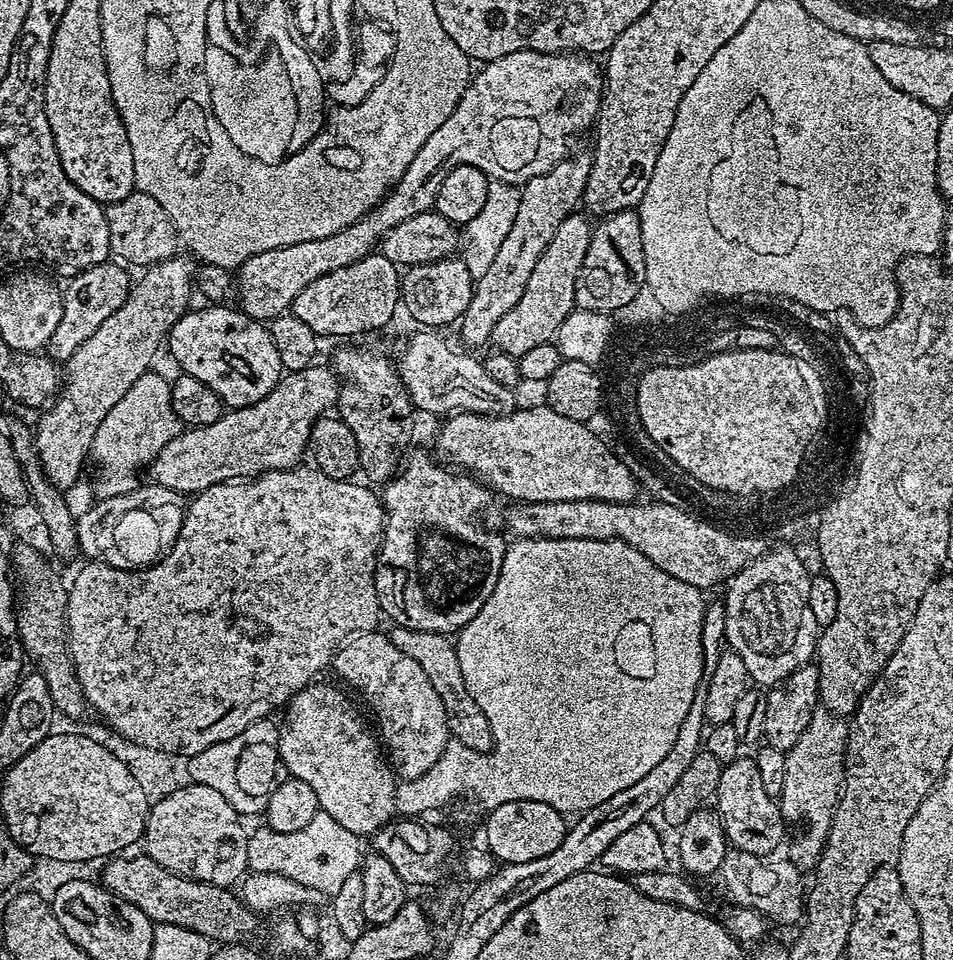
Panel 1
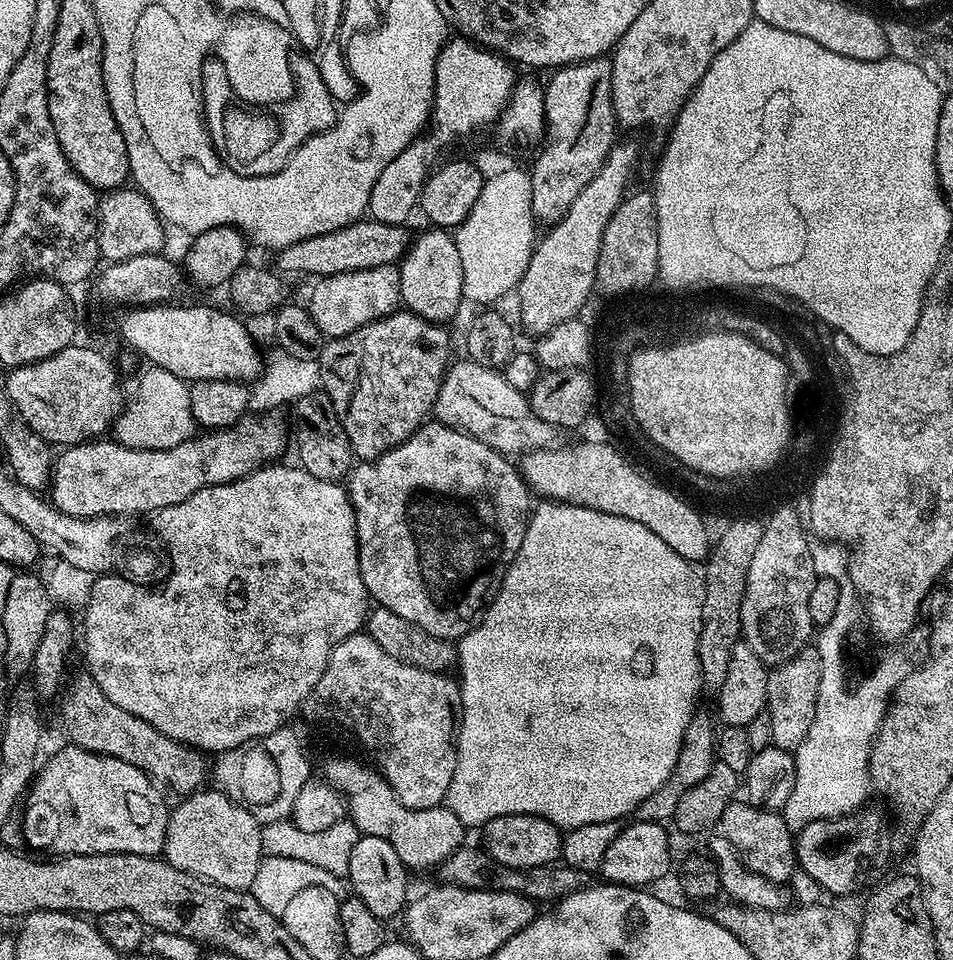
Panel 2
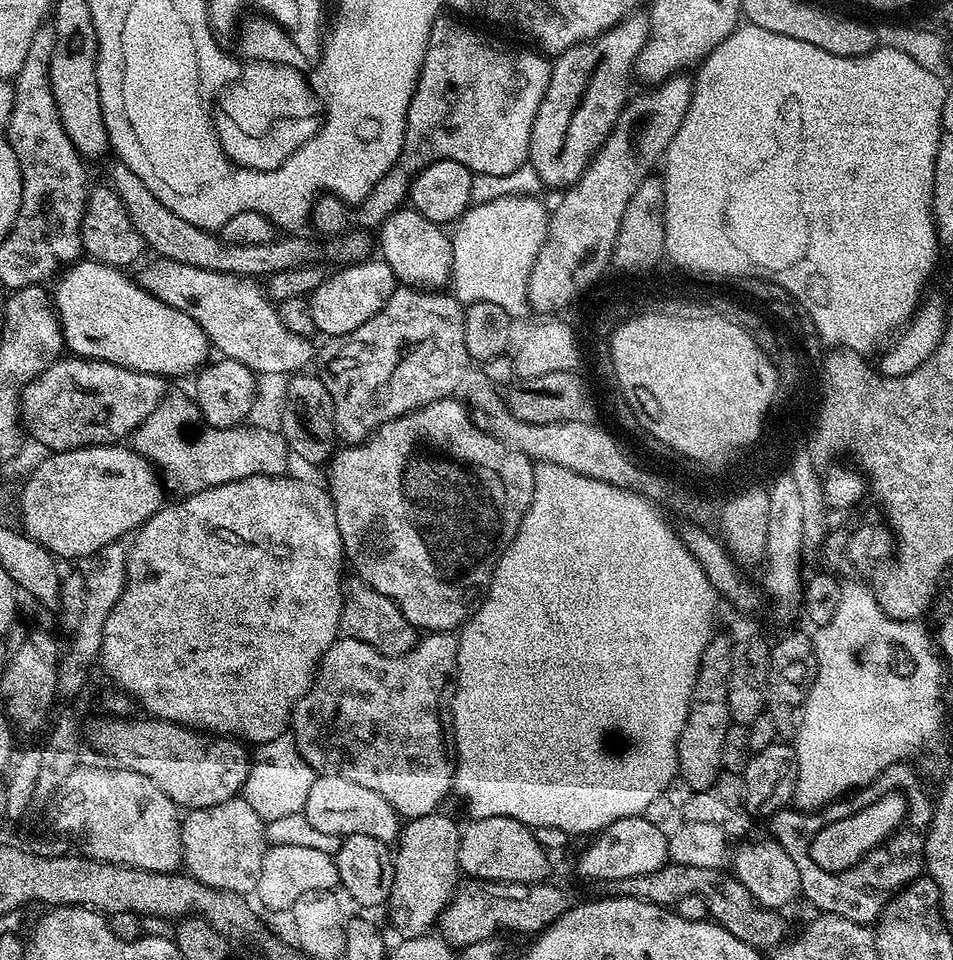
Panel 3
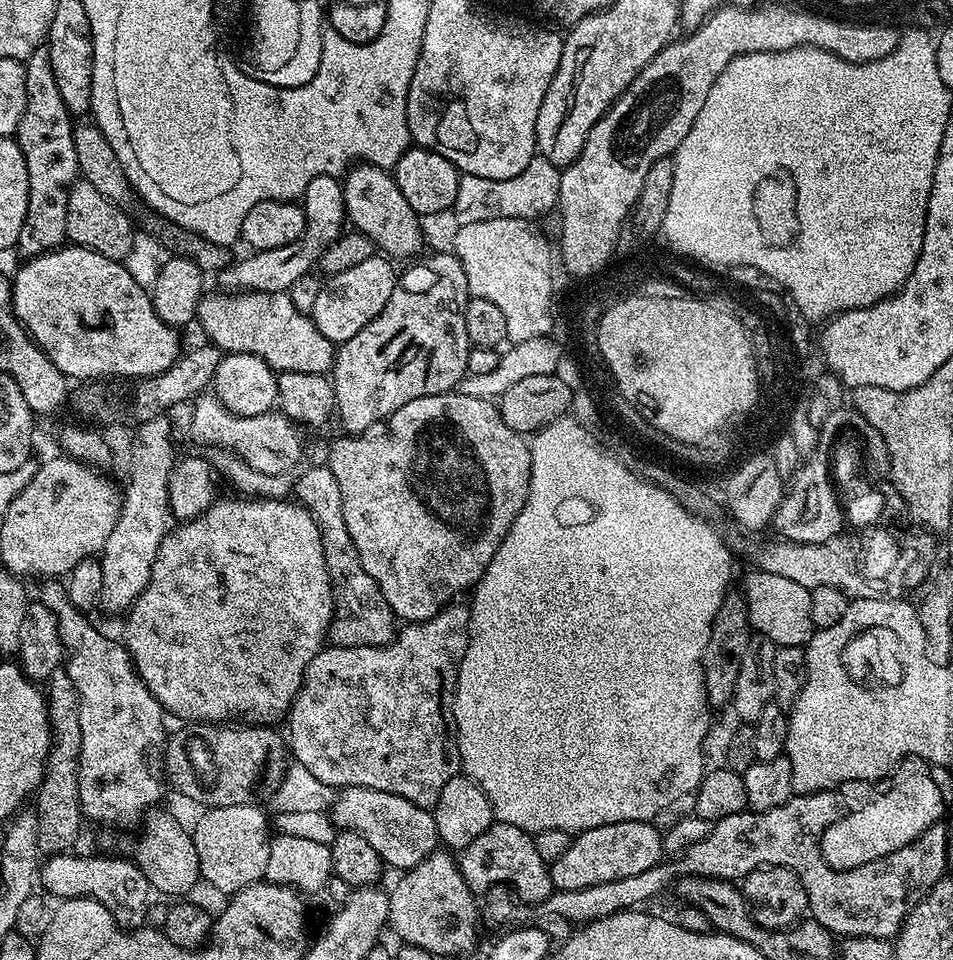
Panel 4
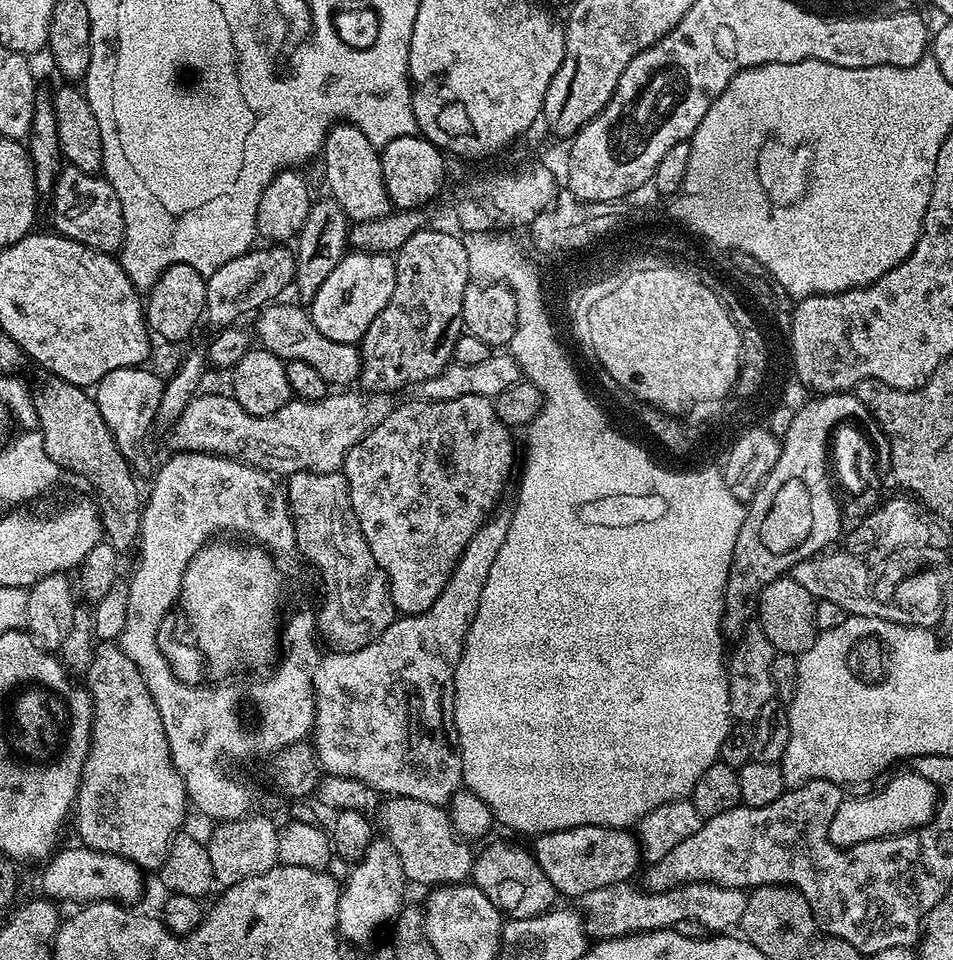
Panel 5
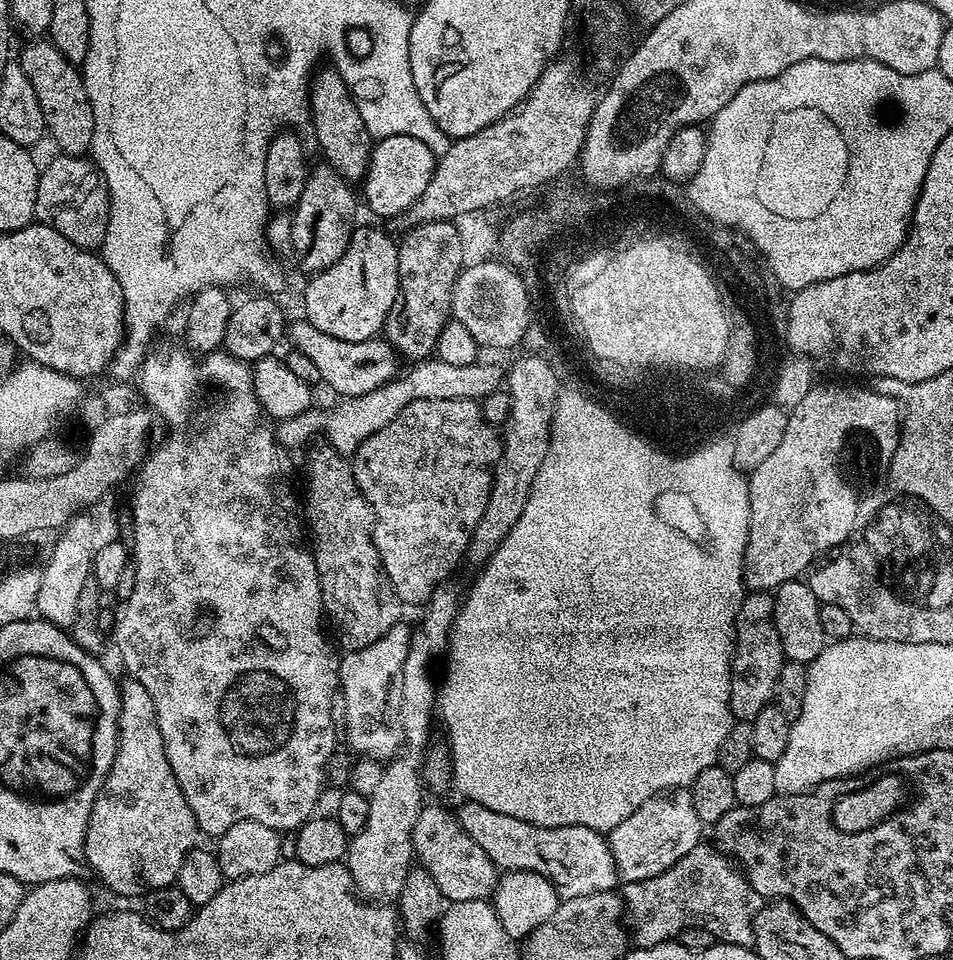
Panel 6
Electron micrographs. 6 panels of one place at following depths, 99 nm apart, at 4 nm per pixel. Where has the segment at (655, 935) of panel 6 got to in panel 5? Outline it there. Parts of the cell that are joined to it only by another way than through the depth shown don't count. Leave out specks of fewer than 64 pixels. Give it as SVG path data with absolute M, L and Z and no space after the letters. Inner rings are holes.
M622 882L614 886L590 890L578 898L579 911L587 937L608 939L631 935L634 932L652 932L671 928L682 920L692 920L704 925L710 932L720 934L735 929L745 913L747 895L741 889L718 887L712 883L688 883L668 891L649 892Z

